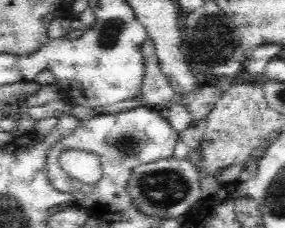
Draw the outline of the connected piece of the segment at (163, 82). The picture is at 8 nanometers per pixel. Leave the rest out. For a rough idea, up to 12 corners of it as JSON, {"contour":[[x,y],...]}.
{"contour":[[150,36],[139,100],[160,110],[180,99],[160,69]]}

